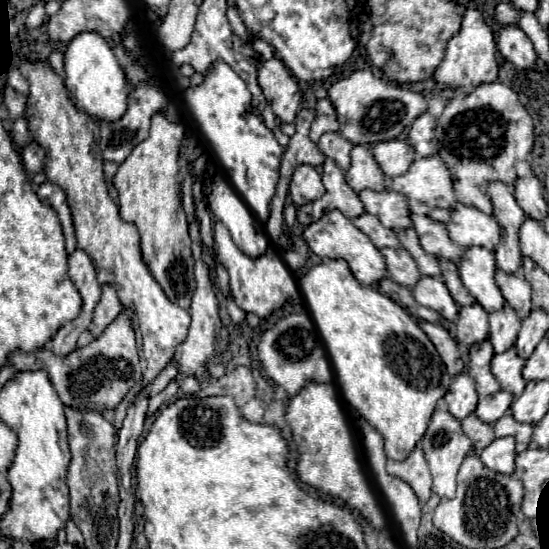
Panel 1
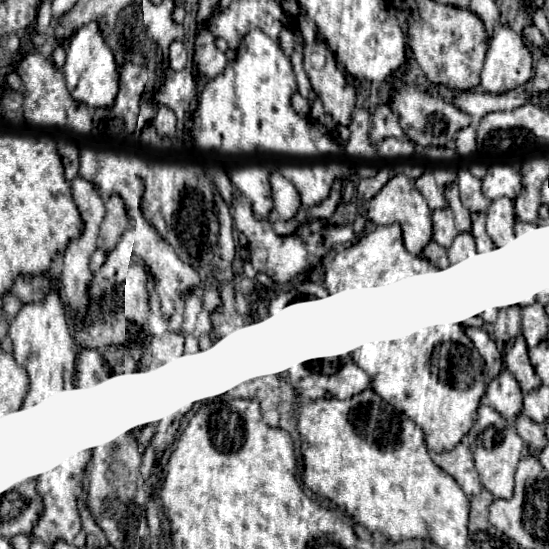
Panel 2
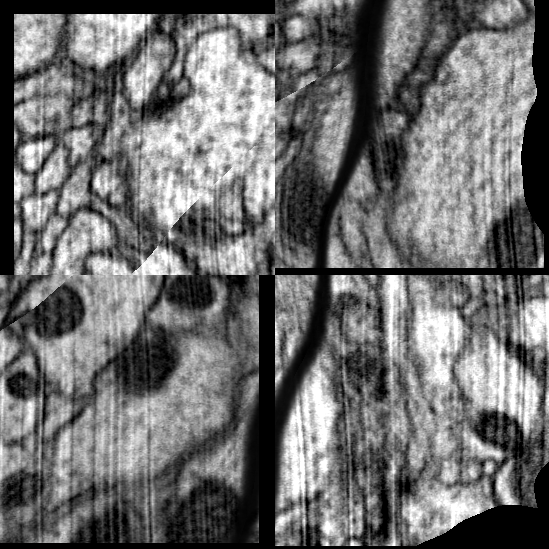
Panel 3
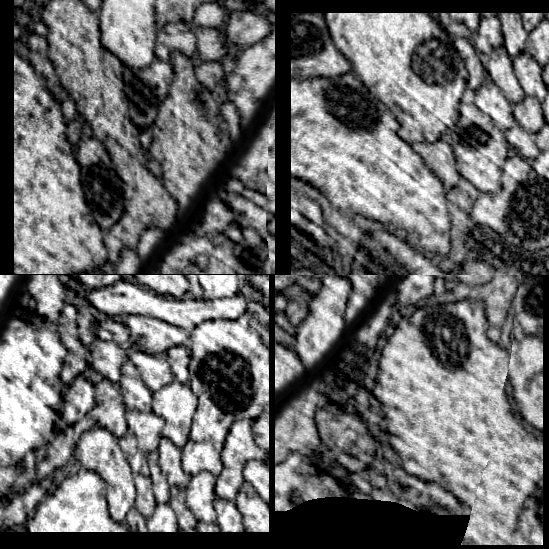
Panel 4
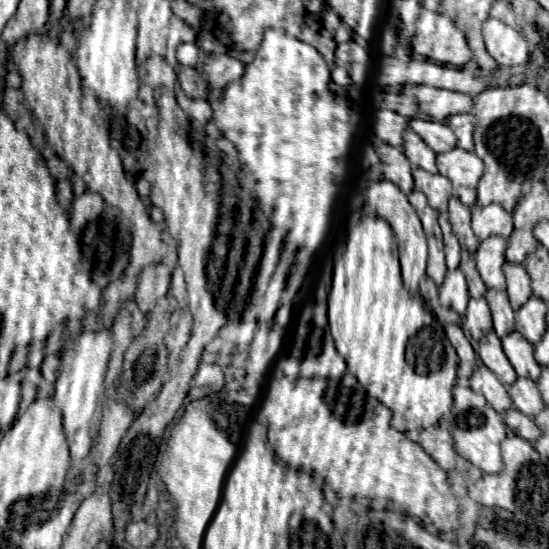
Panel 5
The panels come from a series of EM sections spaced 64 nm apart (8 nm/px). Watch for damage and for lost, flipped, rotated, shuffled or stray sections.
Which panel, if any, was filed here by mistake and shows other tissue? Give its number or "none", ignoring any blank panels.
none

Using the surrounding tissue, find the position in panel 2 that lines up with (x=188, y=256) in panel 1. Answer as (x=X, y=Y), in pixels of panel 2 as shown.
(x=204, y=217)

